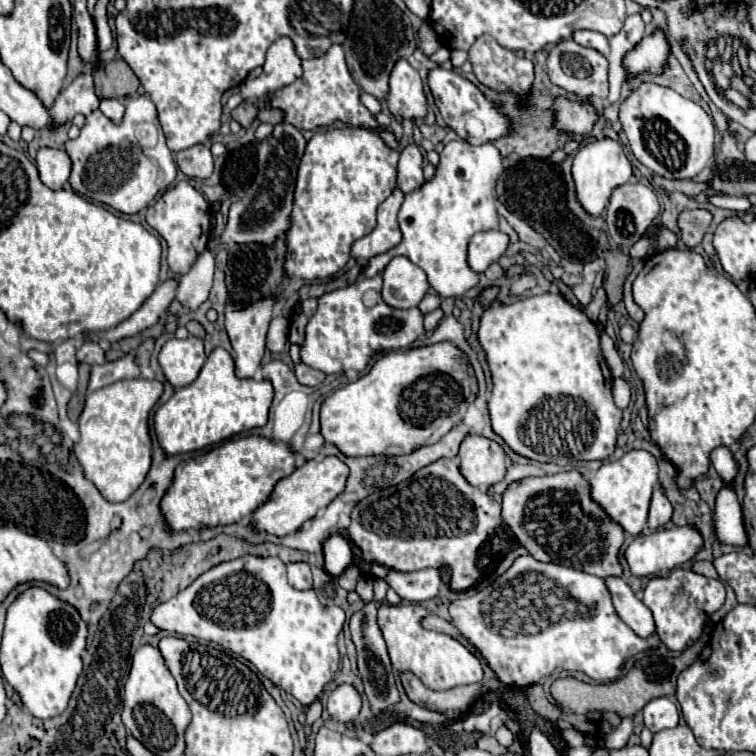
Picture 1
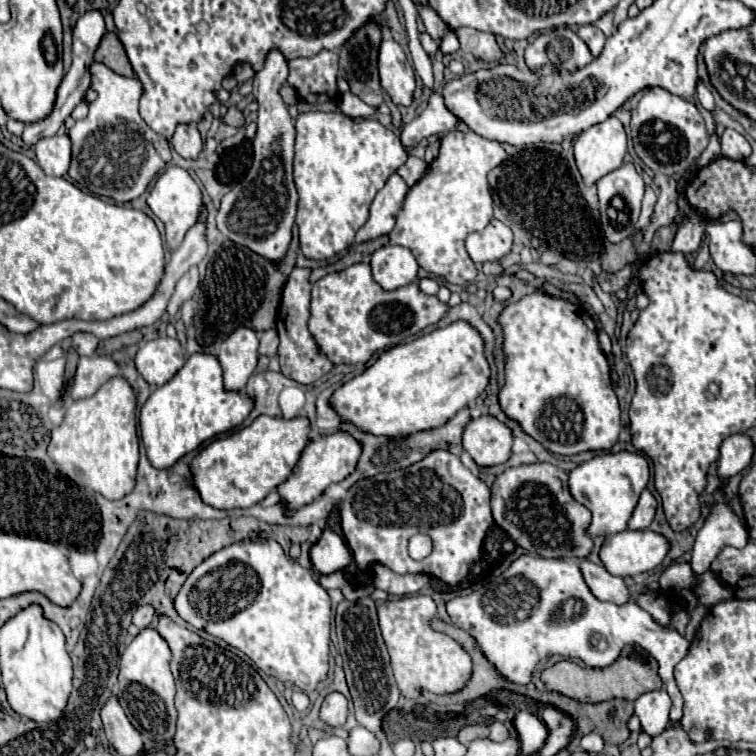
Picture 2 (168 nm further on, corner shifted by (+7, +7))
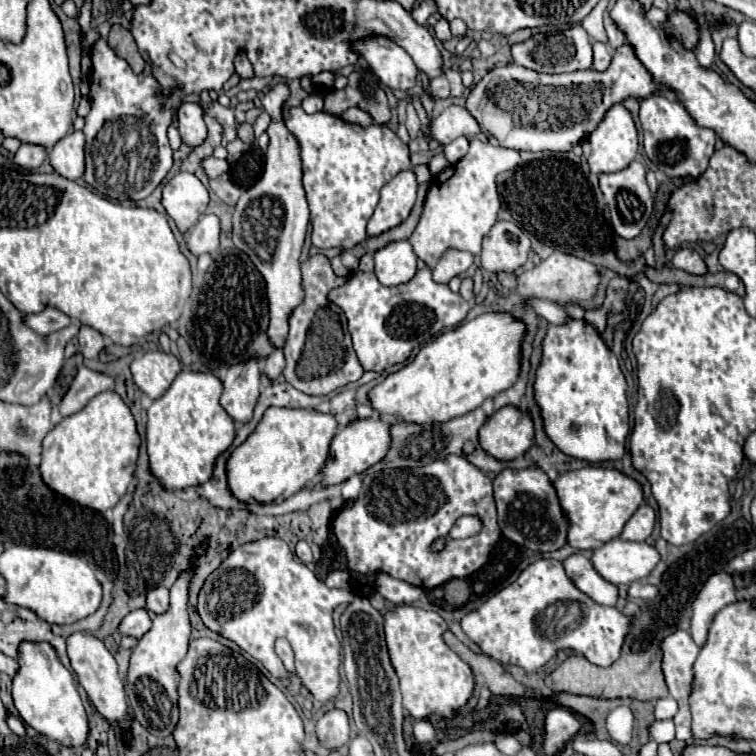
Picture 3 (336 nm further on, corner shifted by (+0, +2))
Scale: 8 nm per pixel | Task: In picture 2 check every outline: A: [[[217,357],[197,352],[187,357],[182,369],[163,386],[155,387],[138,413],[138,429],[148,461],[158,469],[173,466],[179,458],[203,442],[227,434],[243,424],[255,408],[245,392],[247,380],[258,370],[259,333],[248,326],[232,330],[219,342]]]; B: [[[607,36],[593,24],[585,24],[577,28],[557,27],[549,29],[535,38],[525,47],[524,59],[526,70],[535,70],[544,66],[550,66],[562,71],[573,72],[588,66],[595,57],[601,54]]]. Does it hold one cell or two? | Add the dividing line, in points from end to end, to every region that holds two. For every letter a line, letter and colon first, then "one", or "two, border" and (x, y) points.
A: two, border (217, 357), (222, 370), (223, 384), (228, 389), (244, 391)
B: two, border (575, 30), (574, 32), (587, 45), (587, 48), (594, 57)

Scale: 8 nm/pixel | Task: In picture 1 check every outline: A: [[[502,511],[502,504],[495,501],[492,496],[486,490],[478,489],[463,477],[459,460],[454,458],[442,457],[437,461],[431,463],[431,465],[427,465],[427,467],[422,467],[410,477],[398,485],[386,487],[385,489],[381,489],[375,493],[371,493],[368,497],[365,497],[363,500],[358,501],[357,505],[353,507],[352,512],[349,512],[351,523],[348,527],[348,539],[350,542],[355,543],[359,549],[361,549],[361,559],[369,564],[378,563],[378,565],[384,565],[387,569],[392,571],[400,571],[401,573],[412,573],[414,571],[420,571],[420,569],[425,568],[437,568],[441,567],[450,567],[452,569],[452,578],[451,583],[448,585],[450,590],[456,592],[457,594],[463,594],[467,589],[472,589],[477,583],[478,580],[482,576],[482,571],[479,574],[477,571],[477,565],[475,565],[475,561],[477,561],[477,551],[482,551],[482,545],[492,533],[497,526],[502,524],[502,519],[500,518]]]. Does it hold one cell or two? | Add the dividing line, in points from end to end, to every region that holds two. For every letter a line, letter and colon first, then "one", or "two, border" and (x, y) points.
A: one

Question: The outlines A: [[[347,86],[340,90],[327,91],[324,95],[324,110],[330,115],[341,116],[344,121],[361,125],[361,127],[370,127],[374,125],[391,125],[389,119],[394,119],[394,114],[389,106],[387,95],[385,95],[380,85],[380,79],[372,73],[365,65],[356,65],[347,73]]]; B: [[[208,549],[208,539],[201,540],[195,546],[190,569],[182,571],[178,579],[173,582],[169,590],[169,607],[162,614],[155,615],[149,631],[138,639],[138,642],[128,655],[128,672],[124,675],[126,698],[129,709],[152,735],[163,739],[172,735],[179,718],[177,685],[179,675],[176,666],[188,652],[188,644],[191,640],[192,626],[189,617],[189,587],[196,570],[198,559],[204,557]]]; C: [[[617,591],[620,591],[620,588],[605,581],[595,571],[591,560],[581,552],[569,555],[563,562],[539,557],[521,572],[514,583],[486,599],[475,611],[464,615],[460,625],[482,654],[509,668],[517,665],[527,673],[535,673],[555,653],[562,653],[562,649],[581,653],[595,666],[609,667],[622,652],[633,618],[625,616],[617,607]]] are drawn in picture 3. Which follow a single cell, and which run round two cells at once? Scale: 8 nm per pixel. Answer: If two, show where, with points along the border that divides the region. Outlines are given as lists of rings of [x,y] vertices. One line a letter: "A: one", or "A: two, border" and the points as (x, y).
A: two, border (341, 115), (347, 108), (358, 106), (370, 116), (373, 123)
B: one
C: two, border (562, 562), (562, 568), (566, 576), (582, 592), (600, 604), (616, 606)

